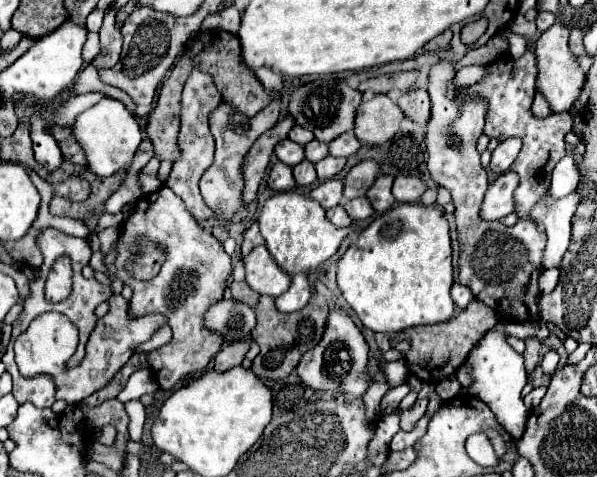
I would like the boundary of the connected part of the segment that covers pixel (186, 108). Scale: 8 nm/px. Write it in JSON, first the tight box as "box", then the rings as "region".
{"box":[166,69,222,221],"region":[[[192,69],[190,77],[184,85],[184,93],[182,93],[182,127],[180,127],[180,135],[178,135],[180,157],[174,161],[166,185],[172,191],[176,191],[176,195],[180,195],[188,207],[192,207],[192,213],[198,217],[198,221],[212,221],[216,217],[216,211],[212,211],[204,203],[200,189],[198,189],[198,181],[200,181],[202,173],[214,161],[214,139],[212,139],[210,127],[208,127],[208,115],[220,103],[220,99],[222,99],[222,95],[216,89],[212,77],[200,69]]]}

